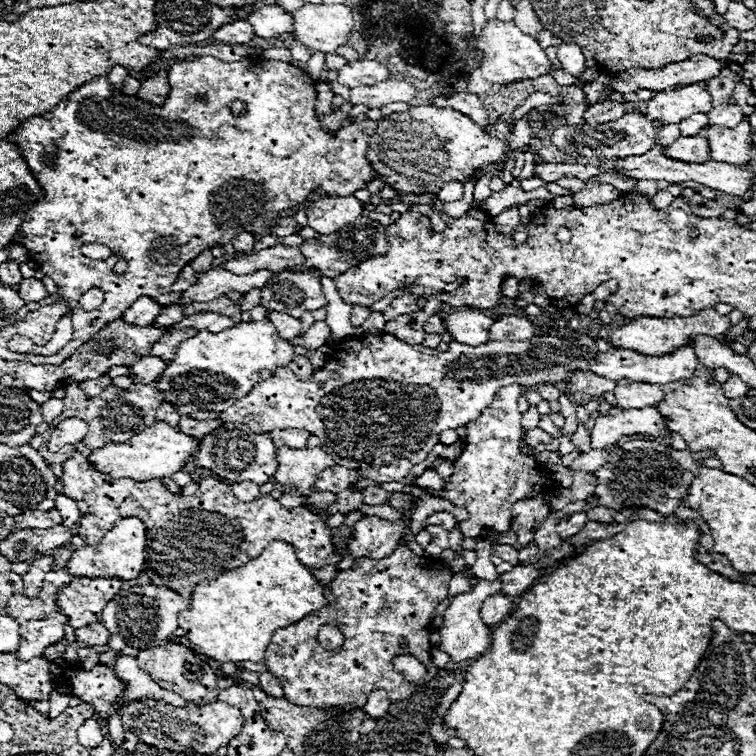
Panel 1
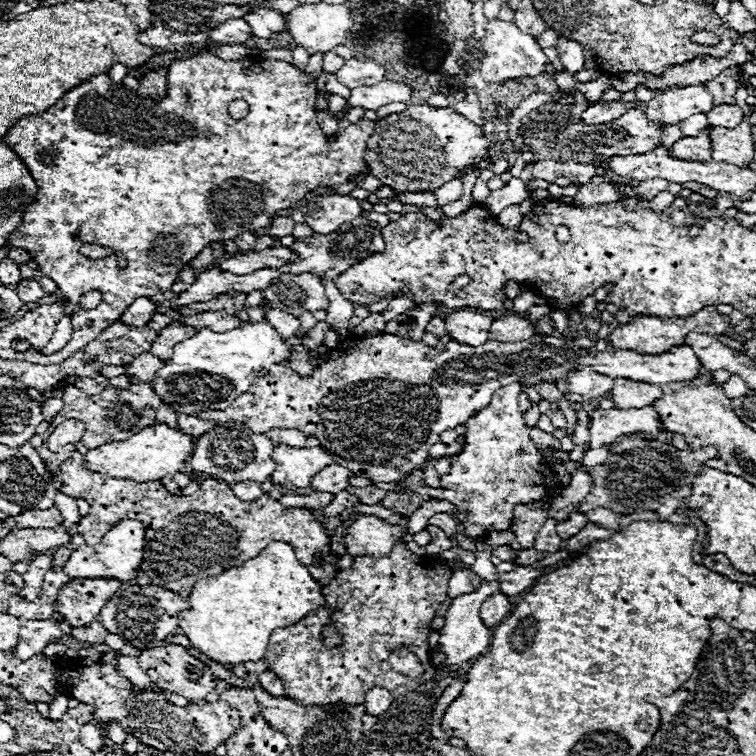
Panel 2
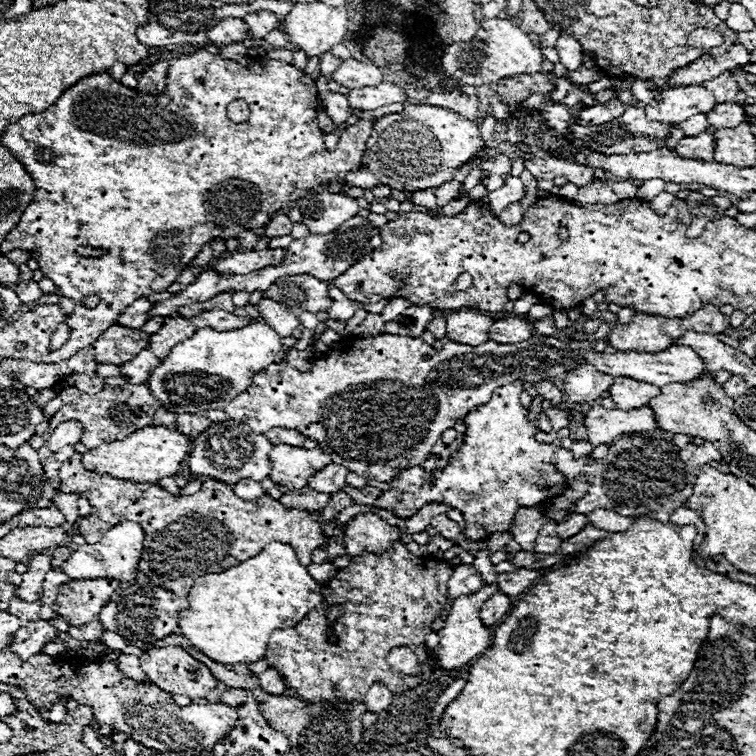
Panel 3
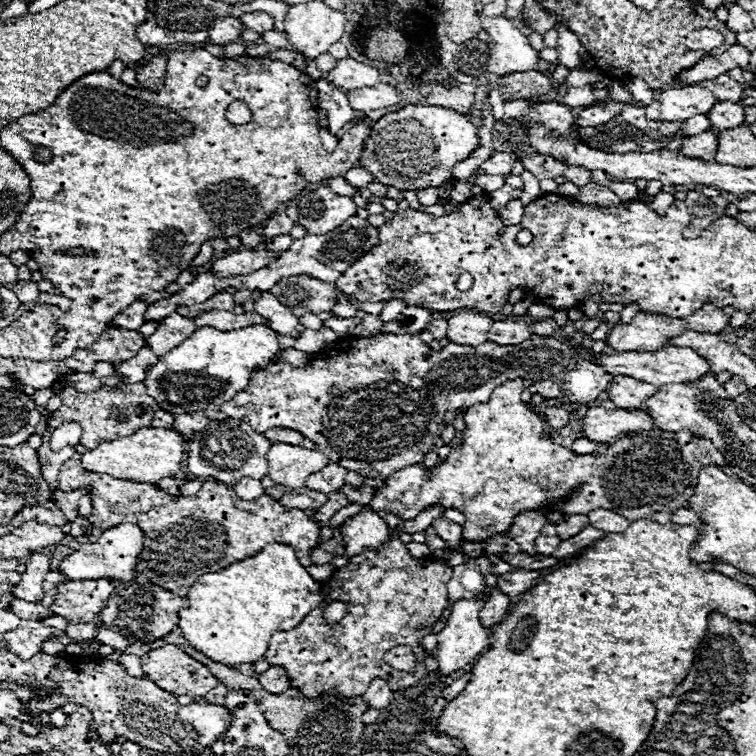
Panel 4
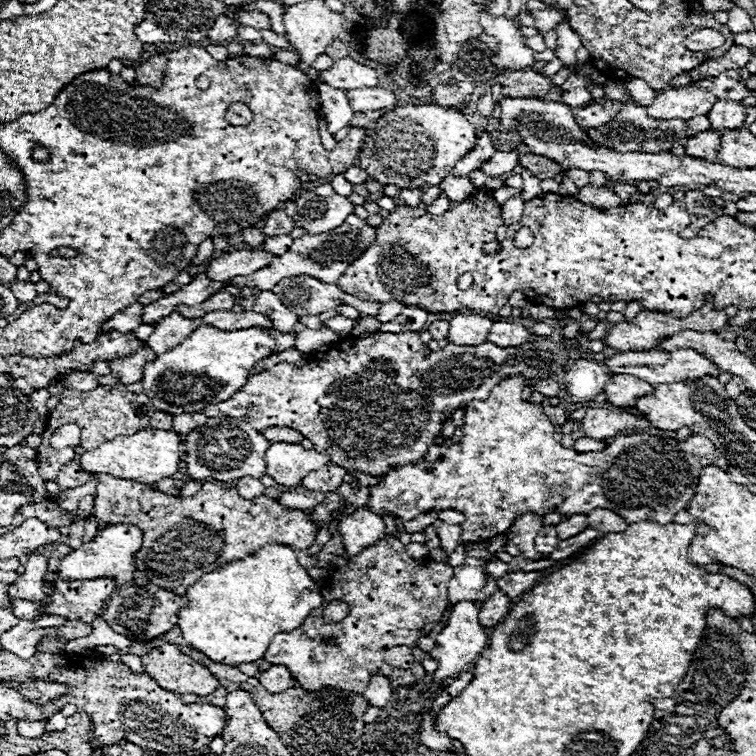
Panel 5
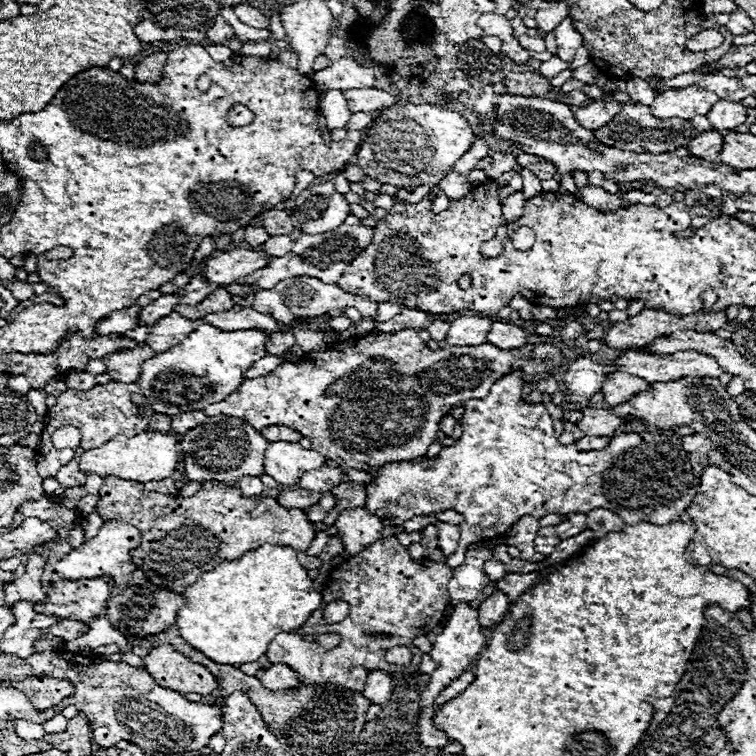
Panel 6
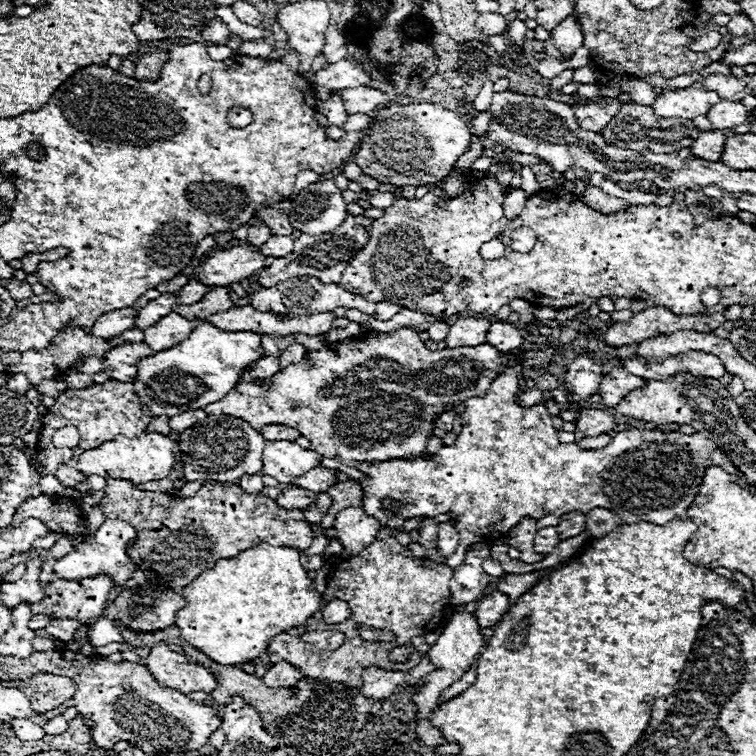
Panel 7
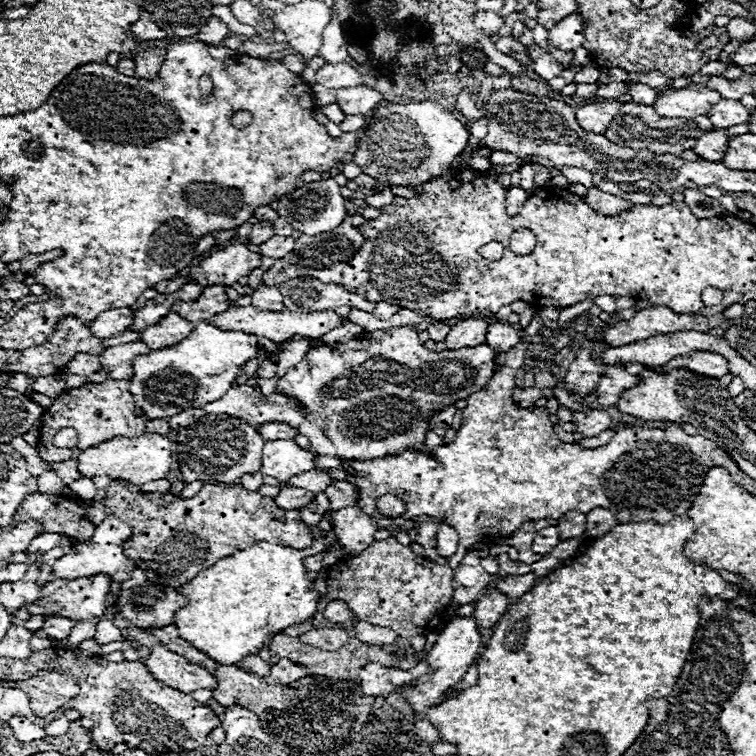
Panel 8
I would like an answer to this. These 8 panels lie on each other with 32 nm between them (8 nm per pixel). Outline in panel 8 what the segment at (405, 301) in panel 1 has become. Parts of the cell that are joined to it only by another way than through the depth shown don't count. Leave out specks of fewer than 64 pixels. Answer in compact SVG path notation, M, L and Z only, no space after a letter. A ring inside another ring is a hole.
M378 302L378 304L376 304L376 310L374 310L374 316L380 318L380 320L390 320L398 310L400 310L400 306L396 306L396 304Z

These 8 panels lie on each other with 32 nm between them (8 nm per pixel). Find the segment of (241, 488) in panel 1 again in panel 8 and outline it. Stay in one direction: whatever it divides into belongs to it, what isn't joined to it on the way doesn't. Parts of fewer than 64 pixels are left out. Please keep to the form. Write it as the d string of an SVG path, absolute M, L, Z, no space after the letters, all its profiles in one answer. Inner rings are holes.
M254 472L254 474L246 474L240 478L240 484L248 490L248 492L258 492L262 488L262 474Z

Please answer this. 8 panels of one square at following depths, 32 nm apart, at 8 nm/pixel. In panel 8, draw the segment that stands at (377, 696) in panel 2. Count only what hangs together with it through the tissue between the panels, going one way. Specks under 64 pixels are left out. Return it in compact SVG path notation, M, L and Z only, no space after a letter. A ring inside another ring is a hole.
M426 658L410 670L396 670L396 668L384 668L382 664L372 664L368 662L362 670L360 670L360 680L362 680L362 692L366 696L390 696L398 686L410 684L414 680L418 680L420 676L430 672L430 664L426 662Z

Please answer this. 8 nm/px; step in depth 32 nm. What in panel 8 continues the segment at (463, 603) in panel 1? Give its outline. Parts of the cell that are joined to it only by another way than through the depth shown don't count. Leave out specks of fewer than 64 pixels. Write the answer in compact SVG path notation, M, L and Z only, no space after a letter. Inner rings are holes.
M454 616L448 626L440 632L438 640L434 642L434 646L428 652L428 664L432 666L432 672L428 676L422 676L420 680L416 680L410 686L404 686L404 696L408 698L408 702L414 708L414 734L418 736L418 740L426 742L426 744L434 744L434 742L442 742L440 734L436 730L436 726L430 724L430 720L426 718L430 706L438 704L438 700L444 698L444 692L454 686L456 682L462 680L462 676L466 674L466 670L472 666L472 662L476 660L478 652L482 648L482 638L478 632L478 624L472 616Z

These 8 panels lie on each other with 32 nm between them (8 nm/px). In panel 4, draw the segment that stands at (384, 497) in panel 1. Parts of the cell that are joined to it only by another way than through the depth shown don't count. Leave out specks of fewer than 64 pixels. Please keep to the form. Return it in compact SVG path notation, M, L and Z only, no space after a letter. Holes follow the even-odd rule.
M346 484L344 494L348 496L348 500L350 500L352 504L358 504L358 506L368 506L368 504L372 502L372 496L376 494L376 488L370 488L370 486L356 488L356 486Z

